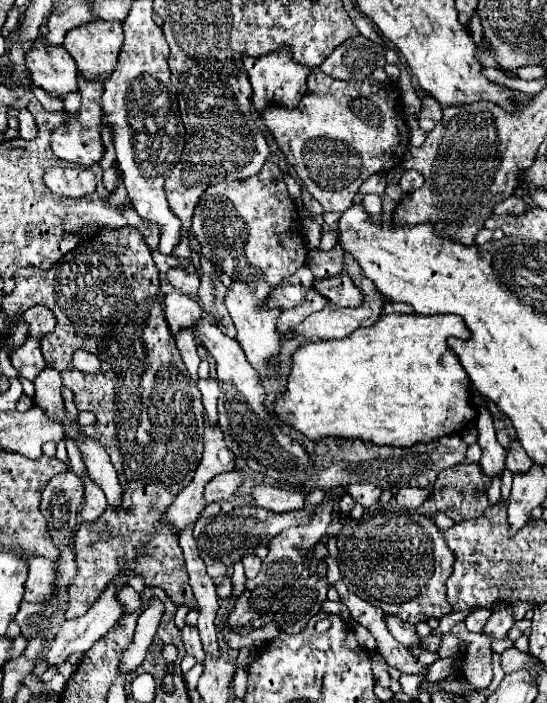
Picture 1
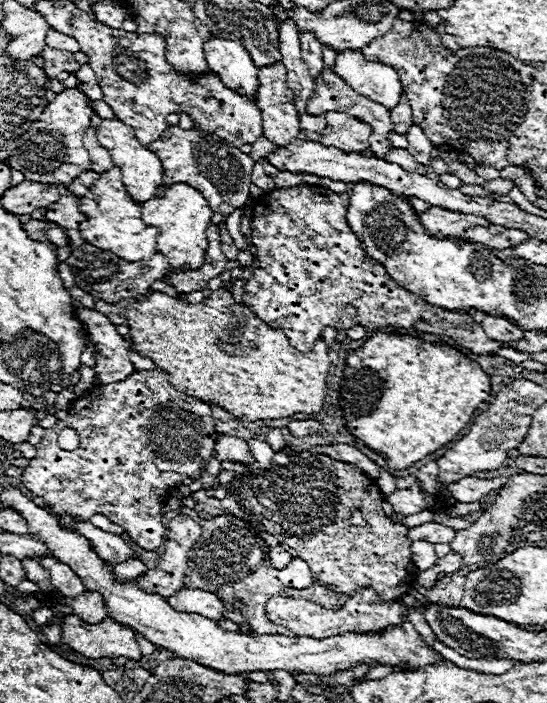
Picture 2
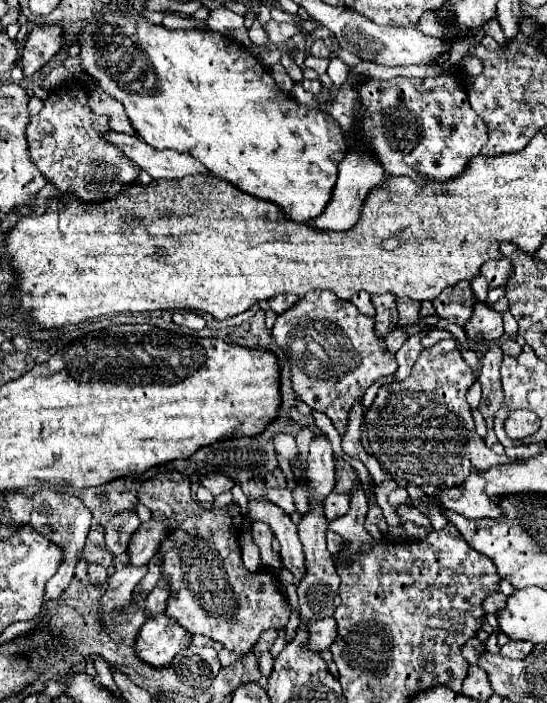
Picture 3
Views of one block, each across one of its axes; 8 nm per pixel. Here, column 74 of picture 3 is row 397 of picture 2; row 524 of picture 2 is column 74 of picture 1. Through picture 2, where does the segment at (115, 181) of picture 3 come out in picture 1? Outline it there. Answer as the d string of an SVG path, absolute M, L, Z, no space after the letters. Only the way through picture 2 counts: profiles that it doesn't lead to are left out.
M78 76L78 86L80 86L80 94L82 94L82 106L80 106L78 118L70 116L68 124L58 126L52 132L50 146L52 146L52 152L54 152L56 158L60 158L64 162L70 162L70 164L90 168L90 166L98 164L100 158L102 158L102 138L100 138L100 112L102 110L100 110L100 98L102 98L102 92L104 92L104 84L98 82L98 80L90 82L90 80L84 80L82 76Z

